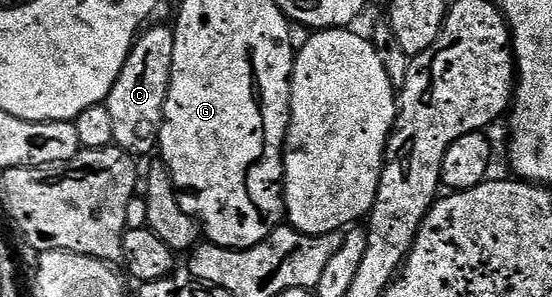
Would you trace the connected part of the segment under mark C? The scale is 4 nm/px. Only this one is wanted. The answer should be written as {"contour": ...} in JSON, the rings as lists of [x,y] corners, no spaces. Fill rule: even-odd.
{"contour":[[[147,26],[135,38],[134,46],[130,48],[130,52],[126,58],[126,64],[122,66],[120,77],[116,77],[116,85],[112,85],[110,96],[105,101],[108,114],[112,116],[114,143],[118,148],[126,151],[127,154],[133,157],[155,154],[158,146],[158,138],[160,137],[160,129],[162,128],[164,105],[166,104],[168,89],[170,88],[170,78],[172,77],[173,26],[149,27]]]}

